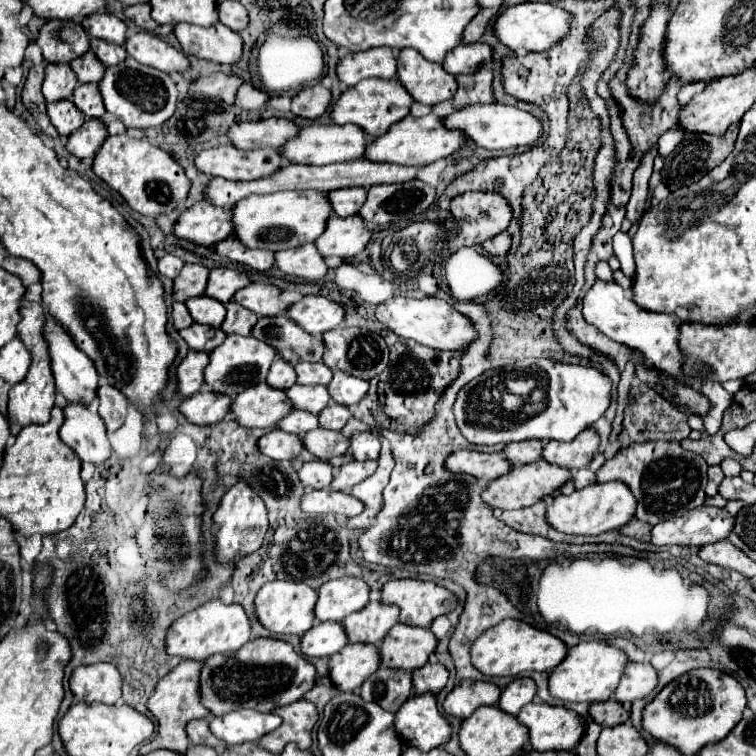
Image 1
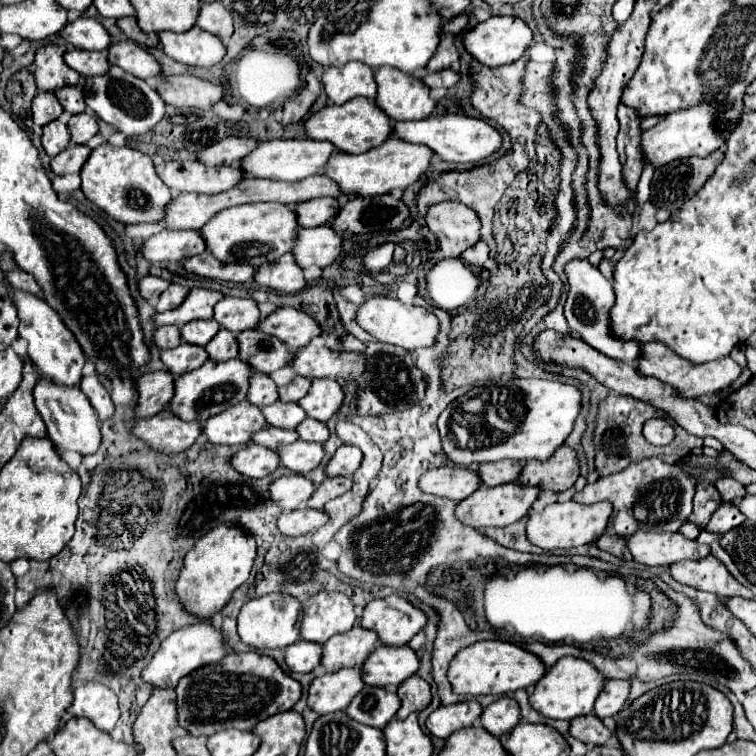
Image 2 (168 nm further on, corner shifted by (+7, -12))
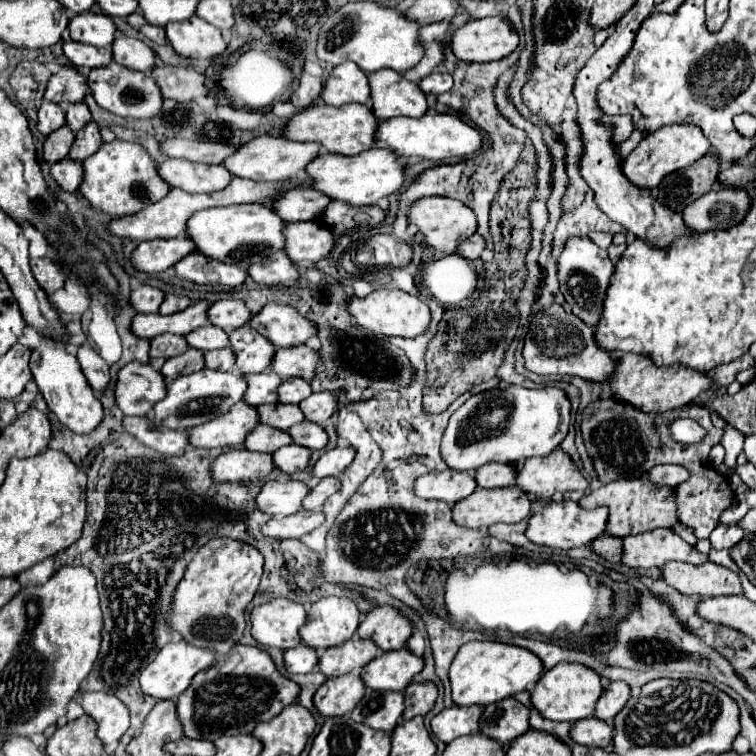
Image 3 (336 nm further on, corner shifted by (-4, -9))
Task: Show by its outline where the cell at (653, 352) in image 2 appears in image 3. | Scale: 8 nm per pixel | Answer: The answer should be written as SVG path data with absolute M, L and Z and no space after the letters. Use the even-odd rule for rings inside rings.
M617 353L615 357L617 357L617 369L609 381L613 395L647 413L663 413L663 411L687 405L695 397L703 395L705 391L713 387L713 379L707 373L679 365L679 363L655 365L651 357L635 355L635 353L623 353L623 355Z

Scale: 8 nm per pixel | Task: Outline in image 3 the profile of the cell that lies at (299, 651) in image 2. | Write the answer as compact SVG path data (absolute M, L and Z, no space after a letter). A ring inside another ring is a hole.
M301 643L299 647L287 649L285 655L285 667L289 673L311 673L317 667L317 651L309 649L305 643Z

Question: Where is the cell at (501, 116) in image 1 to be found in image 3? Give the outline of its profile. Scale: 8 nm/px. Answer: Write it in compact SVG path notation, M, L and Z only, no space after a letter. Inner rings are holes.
M425 113L419 119L413 117L395 117L381 123L377 141L387 145L401 157L421 157L431 161L447 161L447 159L469 159L471 155L481 151L481 131L459 115L451 113Z

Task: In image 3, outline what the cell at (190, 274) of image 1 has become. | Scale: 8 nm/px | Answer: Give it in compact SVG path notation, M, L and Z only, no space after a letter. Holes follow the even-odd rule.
M167 295L163 305L159 307L159 313L163 315L171 315L171 313L177 313L177 311L183 311L185 307L191 305L191 299L187 295Z

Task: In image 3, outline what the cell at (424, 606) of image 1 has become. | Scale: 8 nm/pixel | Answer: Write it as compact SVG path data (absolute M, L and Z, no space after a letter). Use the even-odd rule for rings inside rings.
M379 605L367 613L357 633L359 637L373 639L379 649L391 651L407 645L413 633L413 621L391 605Z

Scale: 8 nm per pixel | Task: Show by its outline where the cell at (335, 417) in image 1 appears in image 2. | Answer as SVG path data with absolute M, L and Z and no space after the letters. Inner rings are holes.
M310 418L302 420L296 426L296 432L298 432L298 438L304 440L304 442L318 442L318 444L322 444L328 438L326 424L322 424L318 420L310 420Z

